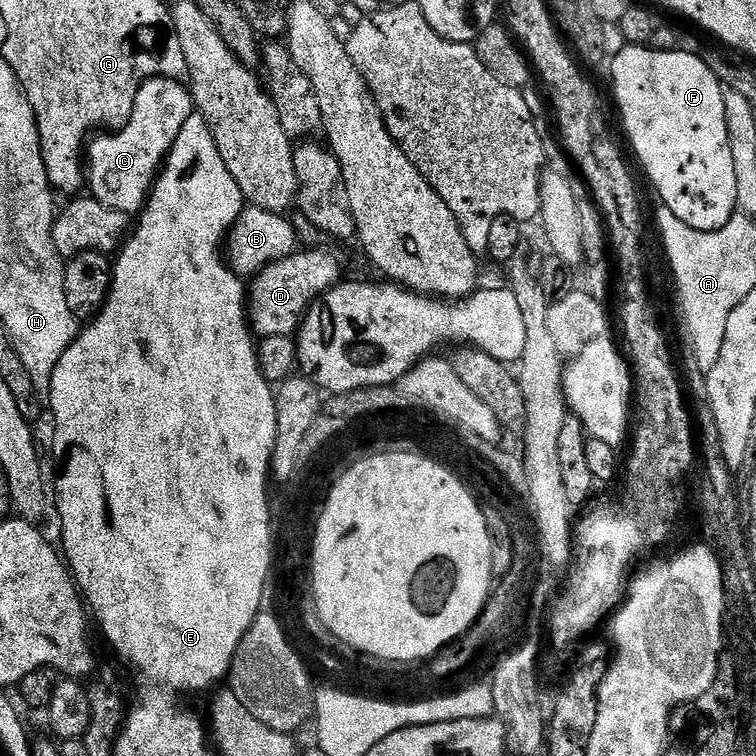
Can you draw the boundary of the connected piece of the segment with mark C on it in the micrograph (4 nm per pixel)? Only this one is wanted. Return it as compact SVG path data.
M161 76L144 81L123 128L115 134L97 135L87 145L86 180L90 188L92 184L91 199L119 212L139 213L148 203L148 194L164 161L168 159L172 143L178 138L186 118L193 114L191 91L181 81Z

